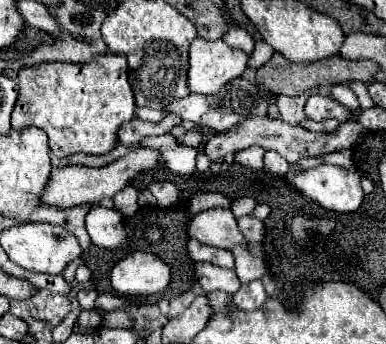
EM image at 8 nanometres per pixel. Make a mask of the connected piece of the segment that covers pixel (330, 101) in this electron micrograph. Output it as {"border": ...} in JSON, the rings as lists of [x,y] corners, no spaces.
{"border":[[[315,93],[309,97],[309,101],[305,105],[305,117],[313,119],[313,121],[323,121],[323,119],[335,117],[343,123],[351,115],[353,115],[353,111],[349,107],[341,105],[339,101],[335,101],[329,93]]]}

